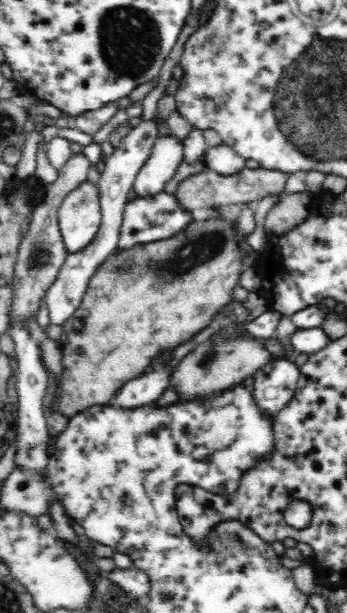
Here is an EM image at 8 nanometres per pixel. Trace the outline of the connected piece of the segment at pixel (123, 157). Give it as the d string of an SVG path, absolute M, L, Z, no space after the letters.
M145 120L136 127L131 128L127 135L120 141L120 145L112 149L110 156L105 159L105 168L100 174L97 183L102 215L97 235L83 251L68 255L63 267L59 270L57 279L55 279L51 287L46 291L45 301L50 319L49 323L62 327L82 302L91 275L97 271L97 267L103 261L107 260L119 249L120 227L123 221L125 204L128 202L127 195L129 195L129 191L133 187L139 170L150 158L157 139L159 137L154 120Z

